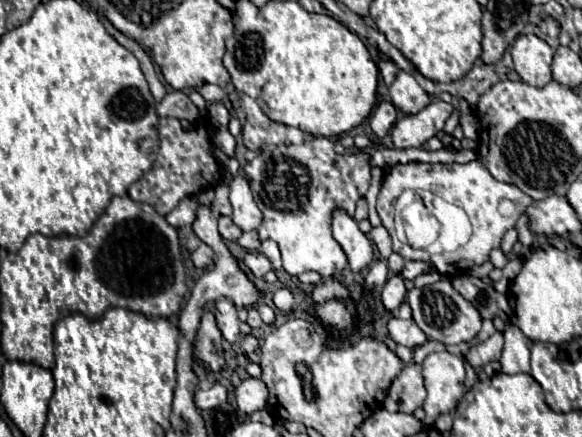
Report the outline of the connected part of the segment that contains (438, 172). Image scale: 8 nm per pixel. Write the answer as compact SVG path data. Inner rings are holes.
M478 159L470 161L466 165L460 165L460 163L452 163L452 165L444 165L444 163L406 163L406 165L400 165L398 163L384 175L384 183L382 183L382 189L380 189L380 195L378 195L376 211L382 219L382 225L386 227L386 231L392 237L394 251L400 253L404 259L428 261L442 275L464 275L464 273L468 273L468 269L472 265L480 265L480 263L488 261L490 251L500 247L502 235L516 225L518 217L524 213L524 209L530 203L532 203L532 199L526 193L522 193L516 185L496 181L488 173L488 169L482 165L482 161L478 161ZM406 189L430 191L430 193L442 197L444 201L464 209L464 213L468 215L468 219L472 223L472 237L468 239L468 243L464 243L456 251L428 253L424 247L416 247L408 239L400 239L398 231L396 231L396 201Z

